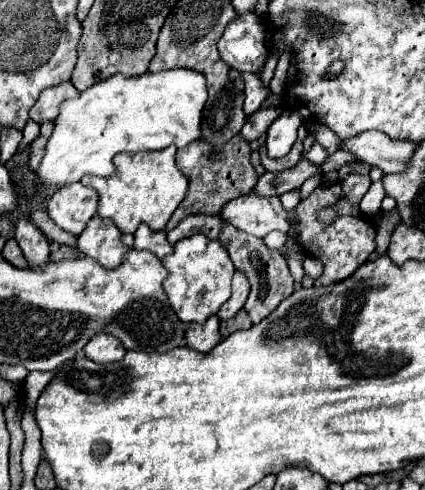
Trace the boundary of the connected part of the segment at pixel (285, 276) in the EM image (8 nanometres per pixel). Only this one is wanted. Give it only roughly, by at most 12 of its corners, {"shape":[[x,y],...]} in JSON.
{"shape":[[225,224],[219,242],[249,278],[245,310],[259,324],[293,294],[279,250]]}

